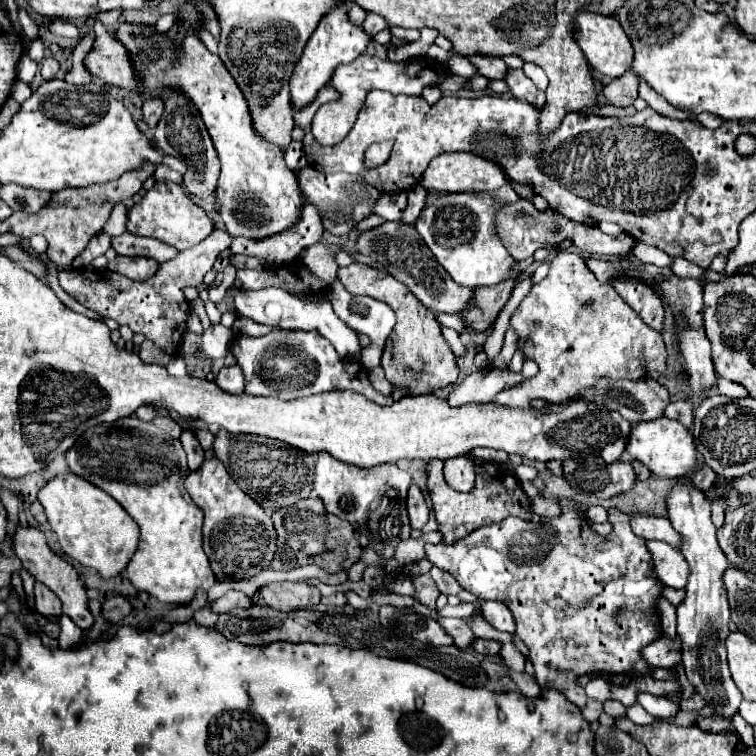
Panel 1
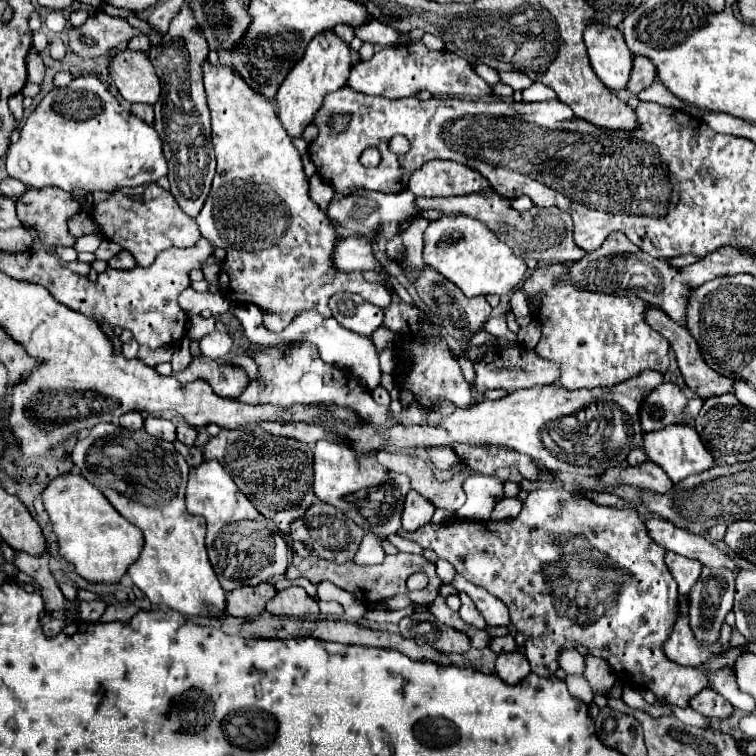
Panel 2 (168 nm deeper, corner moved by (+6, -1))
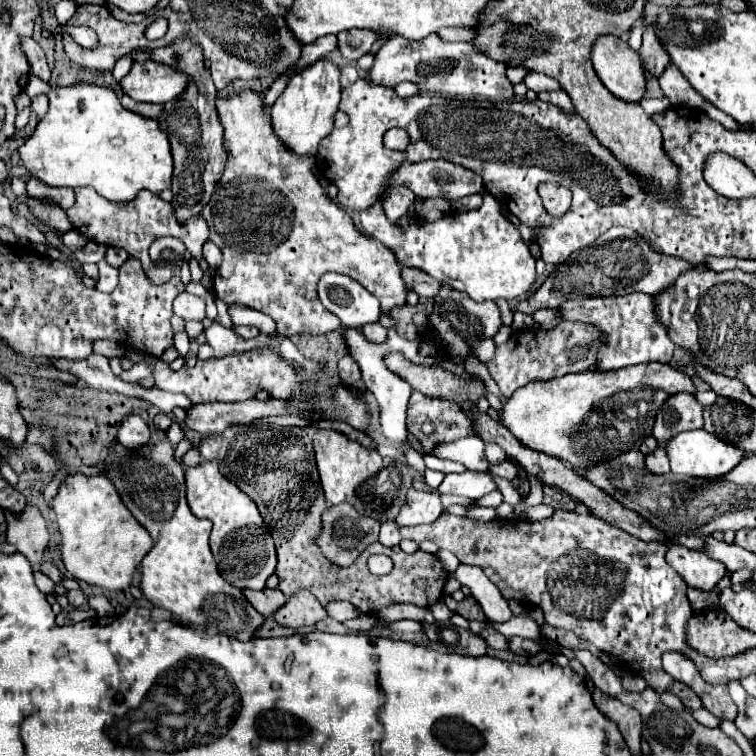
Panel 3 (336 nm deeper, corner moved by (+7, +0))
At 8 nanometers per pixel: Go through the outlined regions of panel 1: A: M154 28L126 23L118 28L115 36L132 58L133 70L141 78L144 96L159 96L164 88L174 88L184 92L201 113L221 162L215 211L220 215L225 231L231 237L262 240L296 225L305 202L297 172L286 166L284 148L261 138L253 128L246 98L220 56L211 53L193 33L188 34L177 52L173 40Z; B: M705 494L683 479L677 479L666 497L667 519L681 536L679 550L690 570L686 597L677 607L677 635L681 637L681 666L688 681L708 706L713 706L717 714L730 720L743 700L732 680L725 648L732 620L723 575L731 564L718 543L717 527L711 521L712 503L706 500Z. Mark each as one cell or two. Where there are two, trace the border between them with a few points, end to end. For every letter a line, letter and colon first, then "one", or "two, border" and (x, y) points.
A: one
B: one

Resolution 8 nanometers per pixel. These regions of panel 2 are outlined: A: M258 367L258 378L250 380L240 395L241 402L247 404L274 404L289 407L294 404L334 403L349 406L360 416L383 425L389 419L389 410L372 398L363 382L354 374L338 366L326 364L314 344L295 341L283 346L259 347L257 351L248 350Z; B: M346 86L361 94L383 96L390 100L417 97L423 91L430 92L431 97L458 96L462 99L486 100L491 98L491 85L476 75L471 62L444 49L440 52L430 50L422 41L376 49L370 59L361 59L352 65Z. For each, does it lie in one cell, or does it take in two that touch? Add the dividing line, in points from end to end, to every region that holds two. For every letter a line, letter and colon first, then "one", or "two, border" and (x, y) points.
A: one
B: one

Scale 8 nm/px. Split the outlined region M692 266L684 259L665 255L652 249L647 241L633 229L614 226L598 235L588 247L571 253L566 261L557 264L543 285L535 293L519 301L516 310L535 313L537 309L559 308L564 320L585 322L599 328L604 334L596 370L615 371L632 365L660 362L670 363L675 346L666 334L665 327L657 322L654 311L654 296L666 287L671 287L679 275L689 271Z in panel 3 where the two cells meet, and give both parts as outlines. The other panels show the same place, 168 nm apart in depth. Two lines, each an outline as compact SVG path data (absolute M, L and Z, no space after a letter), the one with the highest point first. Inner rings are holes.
M614 226L598 235L588 247L574 251L566 261L557 264L555 271L545 279L539 290L520 300L516 310L535 313L537 309L560 308L568 300L623 296L634 292L657 296L658 292L673 286L674 280L691 268L690 263L684 259L652 249L633 229Z
M634 292L623 296L588 297L568 300L560 306L564 320L585 322L599 328L604 334L596 370L615 371L632 365L660 362L670 363L675 346L665 327L657 322L654 296Z

